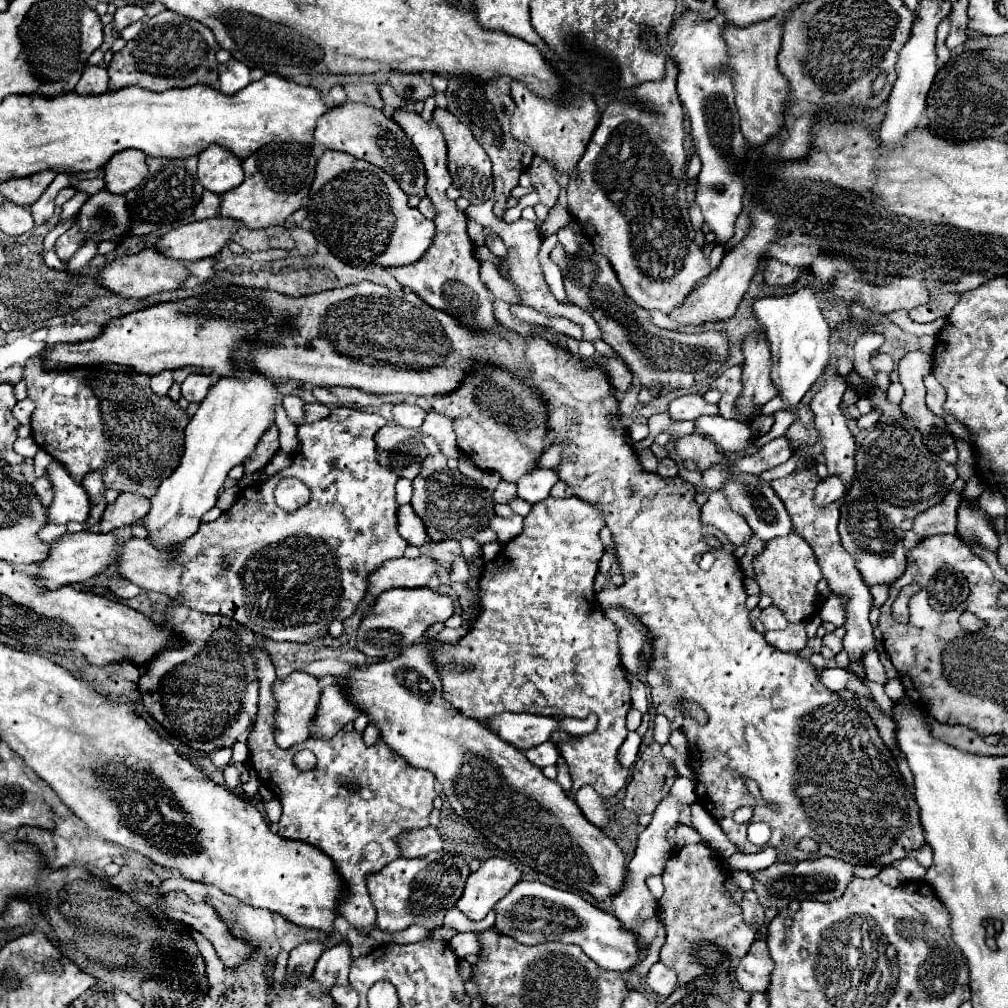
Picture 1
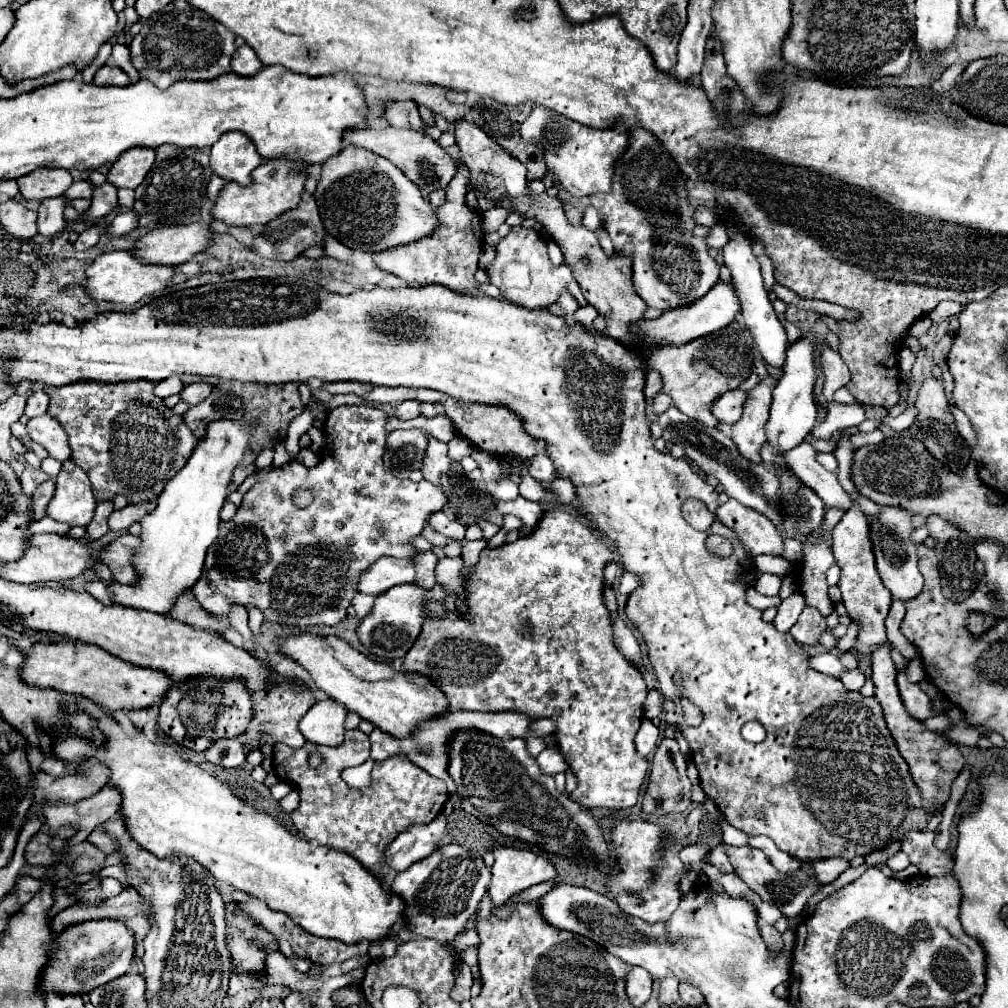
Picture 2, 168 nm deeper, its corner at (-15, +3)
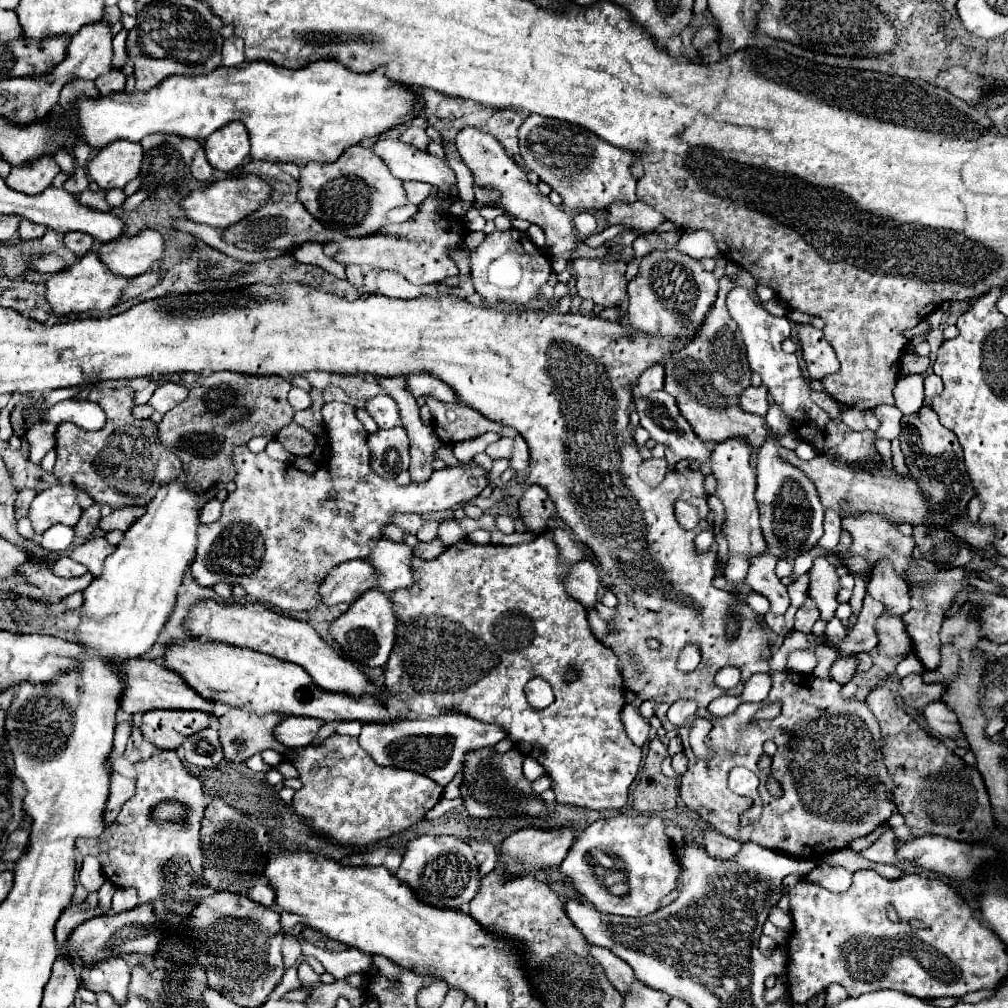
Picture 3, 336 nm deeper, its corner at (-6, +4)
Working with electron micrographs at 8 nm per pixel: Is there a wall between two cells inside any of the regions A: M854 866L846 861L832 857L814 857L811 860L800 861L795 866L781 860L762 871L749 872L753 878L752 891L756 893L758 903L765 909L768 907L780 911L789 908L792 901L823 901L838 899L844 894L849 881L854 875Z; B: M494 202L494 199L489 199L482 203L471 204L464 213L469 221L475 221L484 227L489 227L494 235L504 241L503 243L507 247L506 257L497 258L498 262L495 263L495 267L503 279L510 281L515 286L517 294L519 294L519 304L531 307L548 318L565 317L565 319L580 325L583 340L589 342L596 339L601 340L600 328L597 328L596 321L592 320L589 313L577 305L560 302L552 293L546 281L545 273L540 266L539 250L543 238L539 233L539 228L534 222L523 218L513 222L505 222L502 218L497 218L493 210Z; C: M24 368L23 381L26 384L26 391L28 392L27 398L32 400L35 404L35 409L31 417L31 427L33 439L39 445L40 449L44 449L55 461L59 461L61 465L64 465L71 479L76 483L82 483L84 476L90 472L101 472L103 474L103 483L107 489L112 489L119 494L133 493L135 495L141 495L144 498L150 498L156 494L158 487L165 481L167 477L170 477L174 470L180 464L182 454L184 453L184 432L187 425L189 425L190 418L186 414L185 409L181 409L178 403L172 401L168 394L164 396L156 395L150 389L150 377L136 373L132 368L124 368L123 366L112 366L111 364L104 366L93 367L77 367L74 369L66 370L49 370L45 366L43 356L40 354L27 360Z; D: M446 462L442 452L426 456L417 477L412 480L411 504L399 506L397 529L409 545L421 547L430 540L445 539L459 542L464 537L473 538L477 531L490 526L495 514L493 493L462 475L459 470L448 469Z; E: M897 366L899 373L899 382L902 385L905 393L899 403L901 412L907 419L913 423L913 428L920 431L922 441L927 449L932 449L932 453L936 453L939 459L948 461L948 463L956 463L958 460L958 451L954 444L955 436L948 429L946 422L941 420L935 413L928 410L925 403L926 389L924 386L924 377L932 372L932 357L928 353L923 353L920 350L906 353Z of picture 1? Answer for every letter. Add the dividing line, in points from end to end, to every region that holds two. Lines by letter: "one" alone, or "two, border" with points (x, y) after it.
A: one
B: one
C: one
D: two, border (411, 503), (411, 507), (423, 523), (431, 539)
E: one

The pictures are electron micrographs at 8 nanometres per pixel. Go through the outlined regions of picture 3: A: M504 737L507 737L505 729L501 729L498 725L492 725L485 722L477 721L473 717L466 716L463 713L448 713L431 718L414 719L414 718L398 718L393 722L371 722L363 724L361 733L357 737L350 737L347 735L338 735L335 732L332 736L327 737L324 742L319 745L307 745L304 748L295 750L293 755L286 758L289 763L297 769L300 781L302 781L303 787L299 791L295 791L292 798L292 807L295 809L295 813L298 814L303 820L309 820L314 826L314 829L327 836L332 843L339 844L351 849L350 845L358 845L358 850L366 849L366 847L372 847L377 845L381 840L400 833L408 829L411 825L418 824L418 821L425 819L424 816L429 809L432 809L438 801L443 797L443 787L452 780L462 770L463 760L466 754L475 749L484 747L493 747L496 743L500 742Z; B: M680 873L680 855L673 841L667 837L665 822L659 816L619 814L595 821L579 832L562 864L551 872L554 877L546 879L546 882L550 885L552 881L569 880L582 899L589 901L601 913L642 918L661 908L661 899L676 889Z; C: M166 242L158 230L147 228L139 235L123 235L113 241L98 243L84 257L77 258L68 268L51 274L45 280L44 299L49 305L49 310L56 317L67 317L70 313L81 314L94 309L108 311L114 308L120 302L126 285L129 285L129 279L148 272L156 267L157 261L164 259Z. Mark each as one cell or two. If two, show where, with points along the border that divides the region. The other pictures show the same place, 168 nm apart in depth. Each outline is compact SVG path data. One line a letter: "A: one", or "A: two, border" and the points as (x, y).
A: two, border (357, 738), (359, 746), (375, 762), (383, 766), (420, 772), (432, 778), (442, 788)
B: one
C: two, border (94, 249), (101, 262), (113, 274), (124, 276), (128, 280)

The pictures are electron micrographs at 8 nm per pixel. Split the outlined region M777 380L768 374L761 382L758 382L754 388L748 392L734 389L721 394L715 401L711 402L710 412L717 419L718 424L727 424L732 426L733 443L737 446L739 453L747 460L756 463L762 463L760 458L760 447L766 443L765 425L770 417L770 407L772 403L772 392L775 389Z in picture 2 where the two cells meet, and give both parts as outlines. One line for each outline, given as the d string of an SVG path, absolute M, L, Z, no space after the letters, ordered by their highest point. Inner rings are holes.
M768 374L754 388L748 390L742 406L742 416L732 427L733 443L747 460L762 463L760 447L766 443L765 425L770 417L772 392L777 380Z
M734 389L721 394L711 402L710 412L718 424L733 426L742 416L742 406L747 399L747 392Z

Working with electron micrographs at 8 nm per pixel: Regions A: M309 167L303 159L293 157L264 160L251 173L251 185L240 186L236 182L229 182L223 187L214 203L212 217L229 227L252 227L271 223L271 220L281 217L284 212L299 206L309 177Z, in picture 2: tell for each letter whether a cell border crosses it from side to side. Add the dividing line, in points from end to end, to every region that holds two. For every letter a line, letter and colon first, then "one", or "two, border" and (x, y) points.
A: one

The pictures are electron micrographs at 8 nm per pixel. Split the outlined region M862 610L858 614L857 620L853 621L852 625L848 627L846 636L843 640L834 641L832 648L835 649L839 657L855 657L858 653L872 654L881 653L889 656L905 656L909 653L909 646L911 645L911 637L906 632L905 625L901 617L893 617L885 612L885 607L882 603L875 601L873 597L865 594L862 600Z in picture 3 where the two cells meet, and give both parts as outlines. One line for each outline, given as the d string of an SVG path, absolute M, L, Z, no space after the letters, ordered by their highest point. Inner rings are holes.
M865 594L862 600L862 610L858 614L857 620L848 627L843 640L834 641L832 648L835 649L839 657L855 657L858 653L872 654L878 646L878 636L875 630L876 620L885 612L882 603L875 601L873 597Z
M883 612L876 620L875 630L878 636L875 653L887 656L908 655L912 642L901 617L893 617L889 613Z

